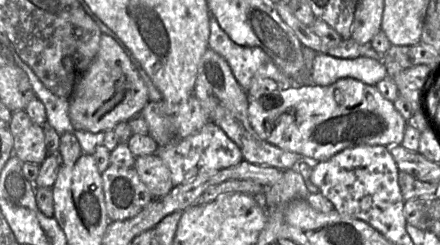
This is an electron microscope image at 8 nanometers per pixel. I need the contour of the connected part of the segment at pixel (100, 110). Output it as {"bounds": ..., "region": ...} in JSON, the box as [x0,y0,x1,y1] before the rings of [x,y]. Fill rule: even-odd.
{"bounds":[68,34,150,133],"region":[[[105,34],[101,36],[99,51],[95,59],[88,69],[77,77],[68,100],[68,115],[74,129],[91,133],[114,130],[117,124],[125,121],[128,122],[150,102],[147,86],[140,77],[137,69],[119,44],[112,37]]]}

